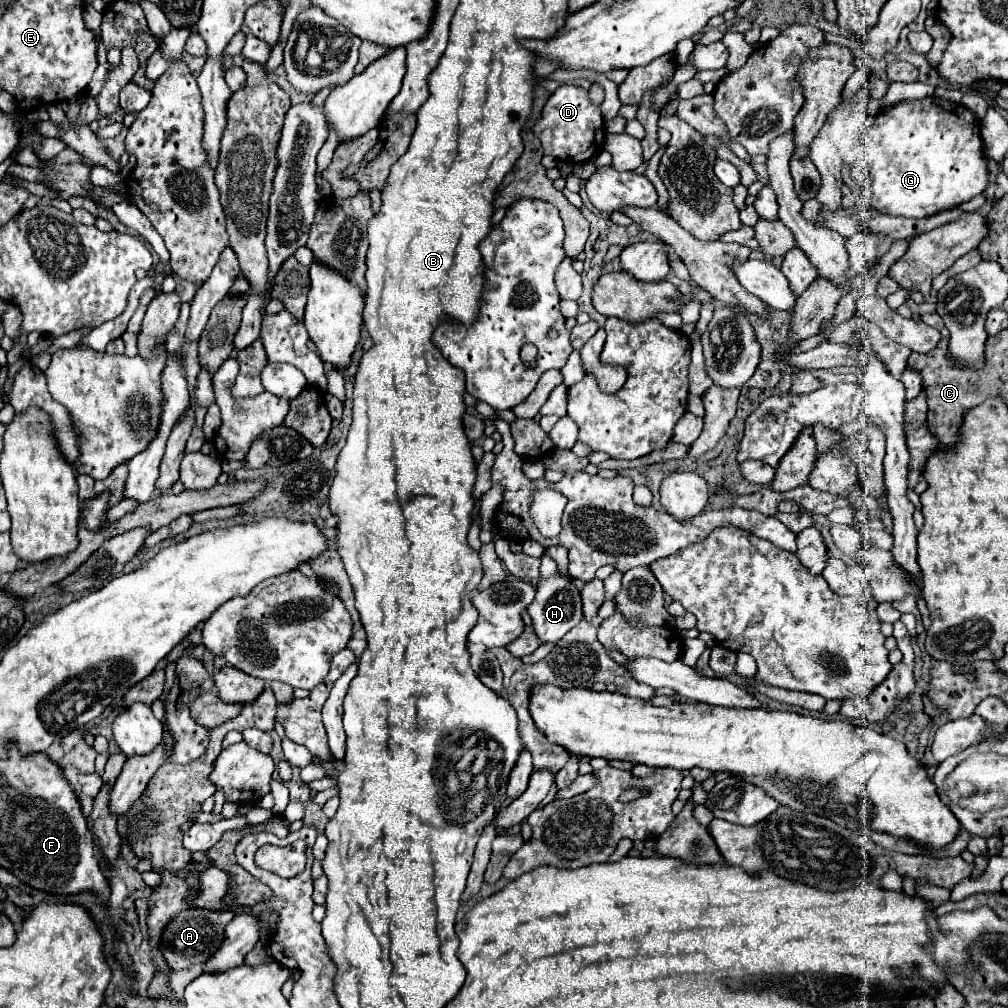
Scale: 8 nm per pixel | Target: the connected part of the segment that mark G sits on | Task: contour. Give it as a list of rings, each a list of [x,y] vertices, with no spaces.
[[[937,96],[883,108],[861,142],[873,184],[873,194],[867,202],[879,214],[927,218],[971,200],[985,192],[989,184],[977,116],[965,106]]]

